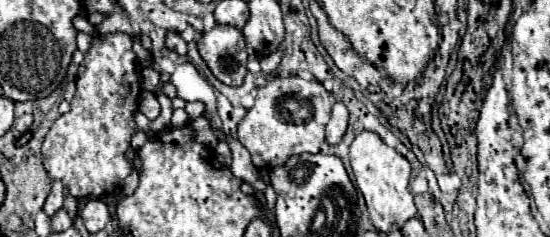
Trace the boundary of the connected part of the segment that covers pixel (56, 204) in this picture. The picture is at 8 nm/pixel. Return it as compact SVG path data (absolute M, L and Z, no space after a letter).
M54 180L52 190L50 190L50 194L46 198L46 204L44 204L44 212L48 216L54 216L62 208L62 190L64 190L64 184L60 180Z

